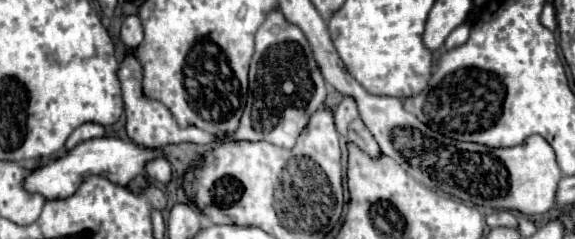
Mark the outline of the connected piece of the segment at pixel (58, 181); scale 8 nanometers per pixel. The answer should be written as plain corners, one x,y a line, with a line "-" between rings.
116,137
90,139
90,141
84,141
84,143
76,145
74,149
66,151
64,155
52,157
52,159
44,161
44,165
38,165
24,179
24,189
28,193
40,193
46,199
66,199
78,189
82,179
86,179
90,175
100,175
100,177
106,177
112,183
126,185
136,175
144,175
144,163
148,159
156,157
156,155
162,155
162,153
154,151
154,149
140,147
140,145
132,143
132,141
116,139

